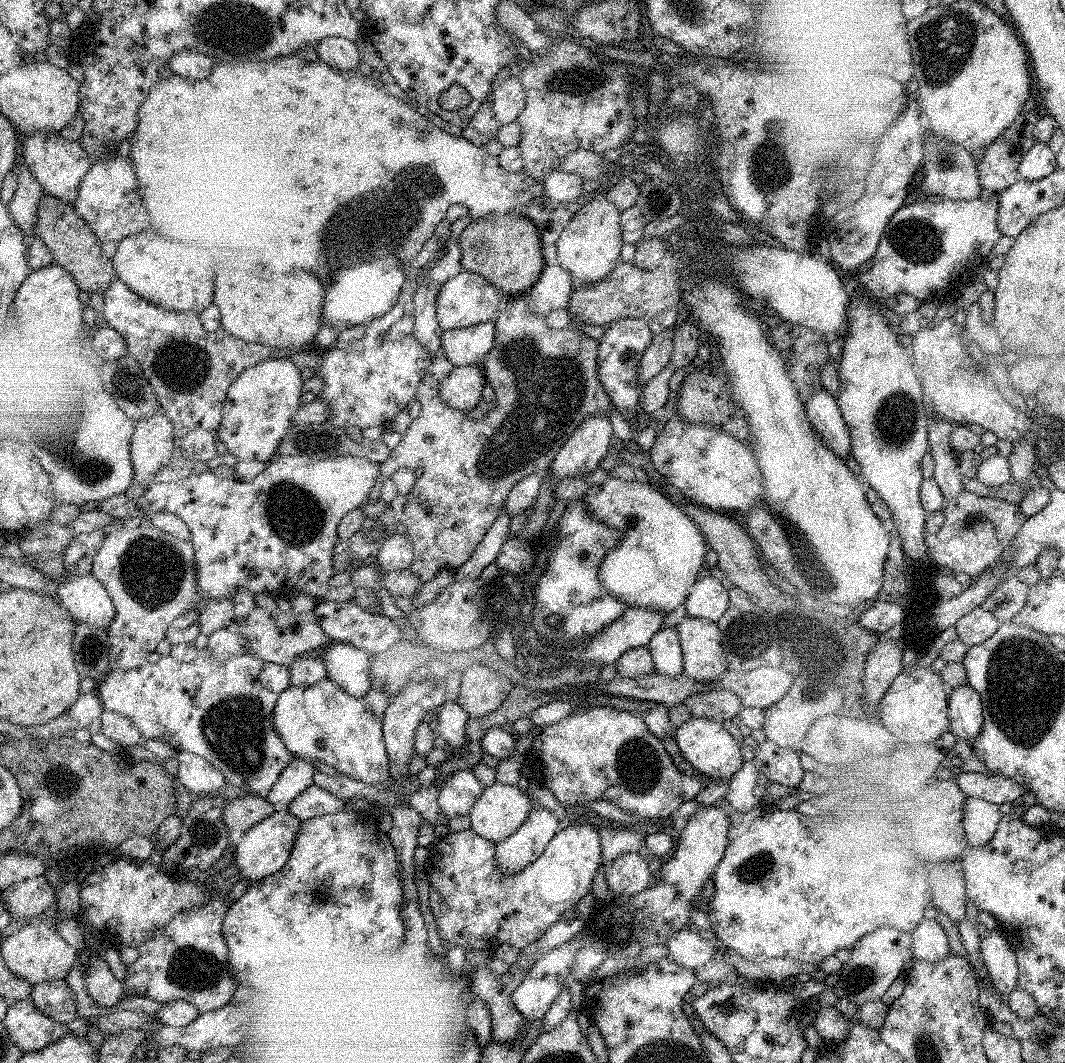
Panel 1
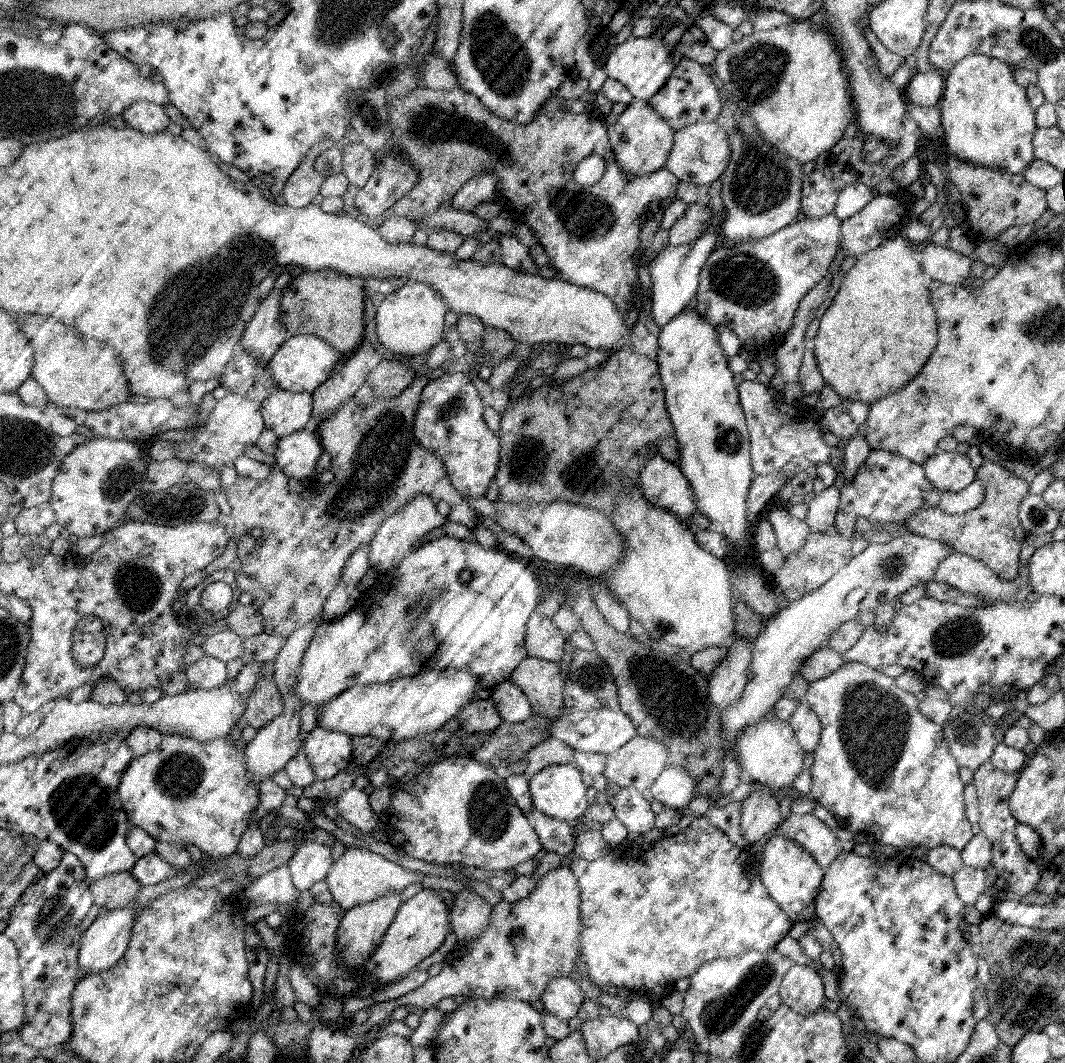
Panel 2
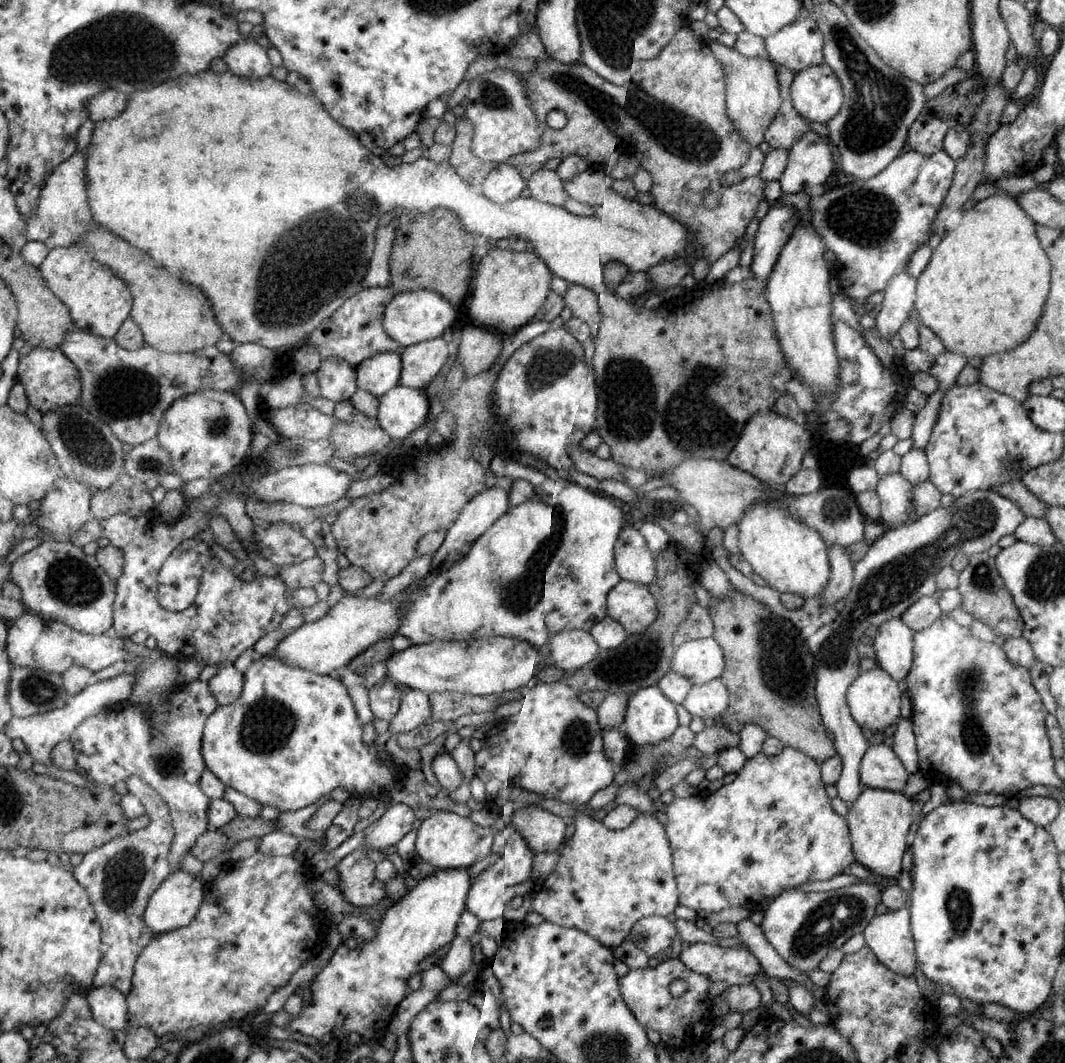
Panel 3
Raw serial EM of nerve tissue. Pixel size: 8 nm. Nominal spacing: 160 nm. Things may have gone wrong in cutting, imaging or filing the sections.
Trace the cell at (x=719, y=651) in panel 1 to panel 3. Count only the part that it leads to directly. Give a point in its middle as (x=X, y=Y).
(x=631, y=604)

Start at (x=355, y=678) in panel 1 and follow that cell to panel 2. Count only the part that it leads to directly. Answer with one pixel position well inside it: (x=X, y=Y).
(x=208, y=715)

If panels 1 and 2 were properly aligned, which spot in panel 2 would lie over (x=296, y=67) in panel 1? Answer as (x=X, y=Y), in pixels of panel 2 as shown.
(x=110, y=136)

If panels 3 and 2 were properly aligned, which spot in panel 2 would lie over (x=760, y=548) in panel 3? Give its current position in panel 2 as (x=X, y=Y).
(x=667, y=612)

